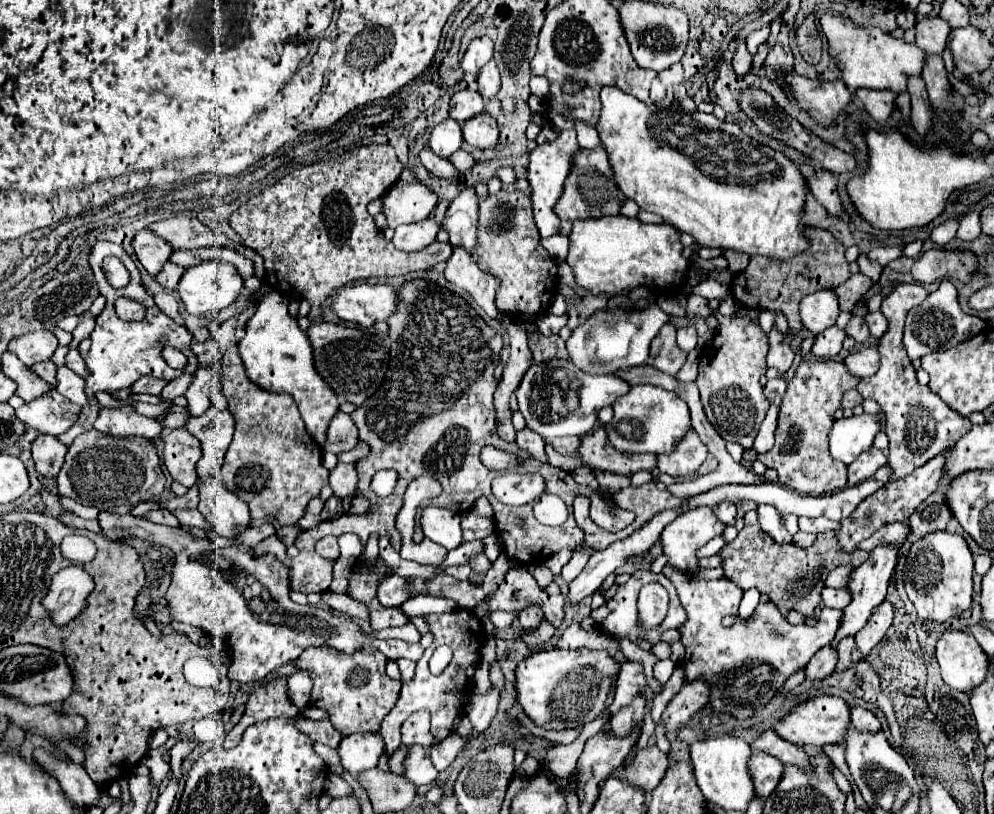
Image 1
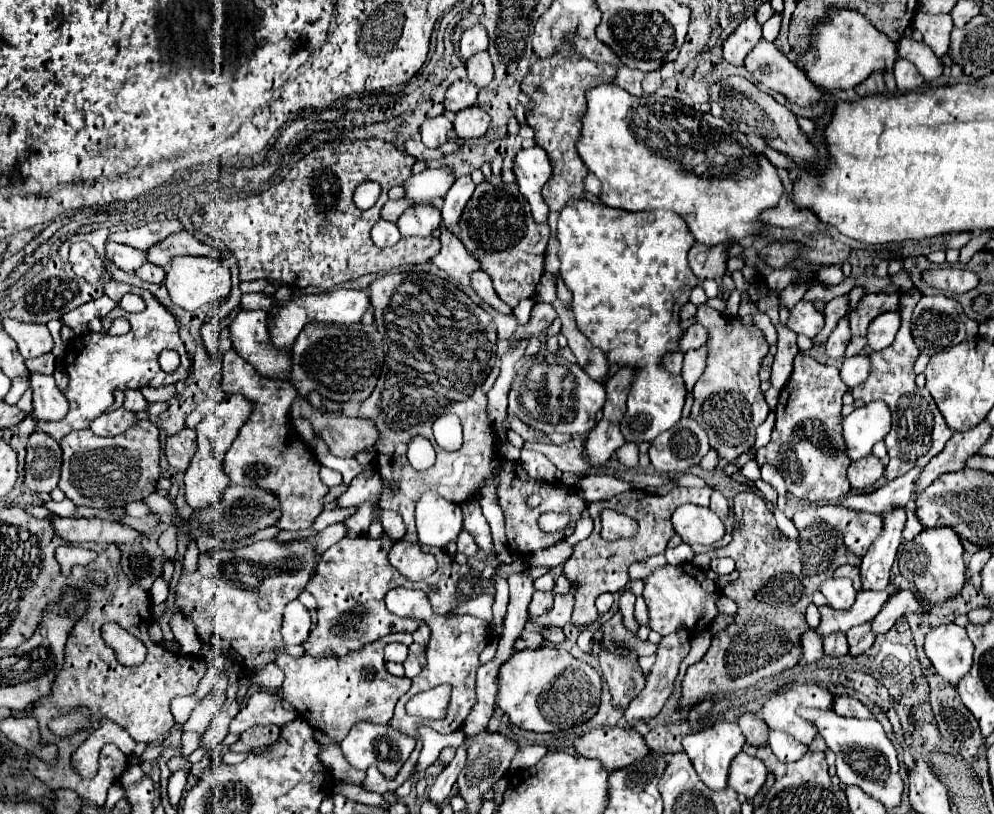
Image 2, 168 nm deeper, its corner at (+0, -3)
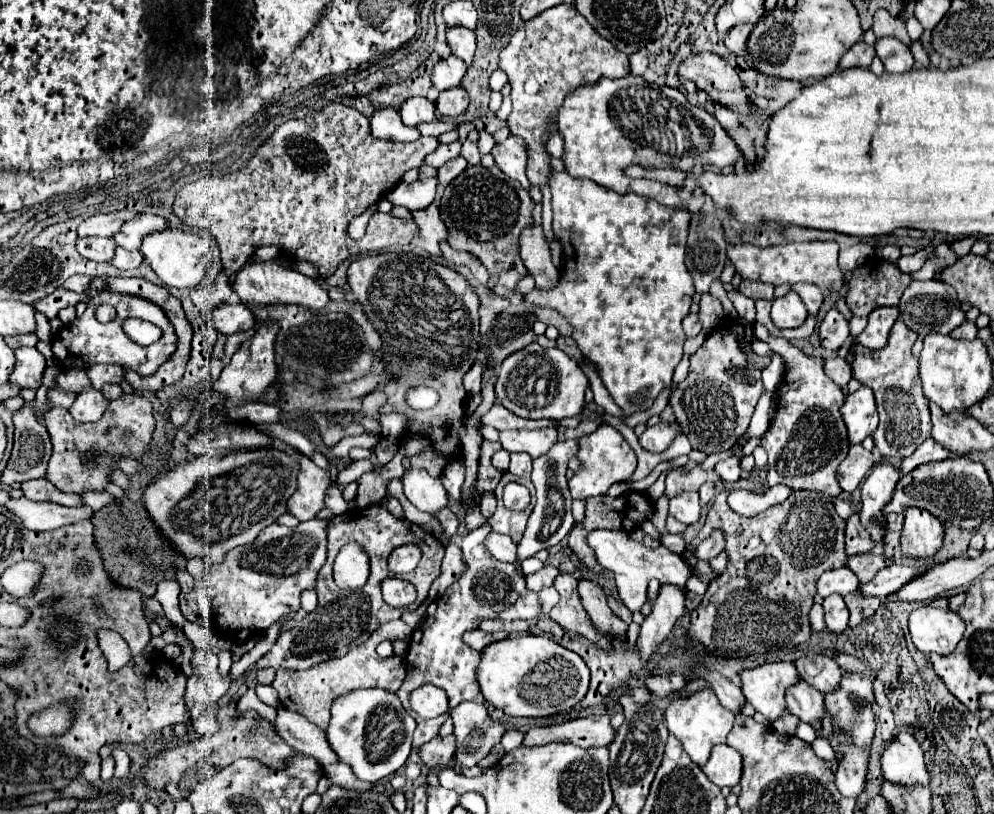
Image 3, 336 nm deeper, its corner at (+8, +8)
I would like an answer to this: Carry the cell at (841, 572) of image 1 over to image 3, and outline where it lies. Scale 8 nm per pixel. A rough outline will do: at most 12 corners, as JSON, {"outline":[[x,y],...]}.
{"outline":[[882,552],[856,554],[846,568],[860,584],[870,582],[892,560]]}

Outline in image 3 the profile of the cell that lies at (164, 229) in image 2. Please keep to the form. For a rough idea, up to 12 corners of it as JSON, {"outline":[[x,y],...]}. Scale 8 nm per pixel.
{"outline":[[130,210],[96,214],[78,226],[78,236],[112,236],[136,218]]}

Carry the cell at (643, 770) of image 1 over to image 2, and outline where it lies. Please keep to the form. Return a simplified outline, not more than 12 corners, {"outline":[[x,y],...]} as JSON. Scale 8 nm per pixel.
{"outline":[[600,727],[578,737],[574,749],[608,771],[648,755],[642,735]]}

